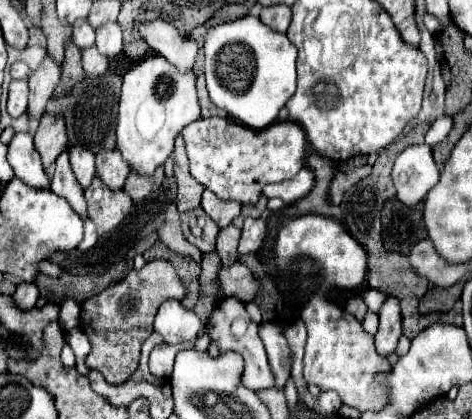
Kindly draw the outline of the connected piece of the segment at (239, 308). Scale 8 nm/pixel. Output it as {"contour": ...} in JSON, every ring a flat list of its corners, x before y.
{"contour":[[229,296,229,298,219,300,217,306,213,308,213,312,207,316,207,326,209,326,209,338,211,338,211,342,215,342,219,346,221,354,237,352,243,356,245,368,243,368,241,382,245,388,263,390,263,388,273,386,273,374,267,364,267,354,265,354,263,342,259,338,259,326,251,322,249,314,245,312,245,304,237,296]]}

